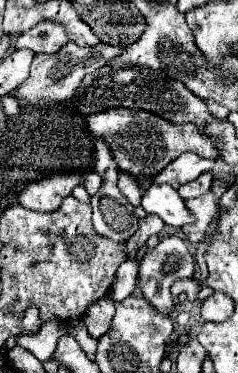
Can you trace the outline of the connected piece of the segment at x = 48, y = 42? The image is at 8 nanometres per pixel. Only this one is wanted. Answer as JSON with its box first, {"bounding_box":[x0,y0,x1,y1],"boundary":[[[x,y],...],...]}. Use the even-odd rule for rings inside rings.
{"bounding_box":[17,22,69,54],"boundary":[[[41,22],[17,38],[17,48],[31,48],[35,54],[55,54],[69,42],[65,28],[53,22]]]}

